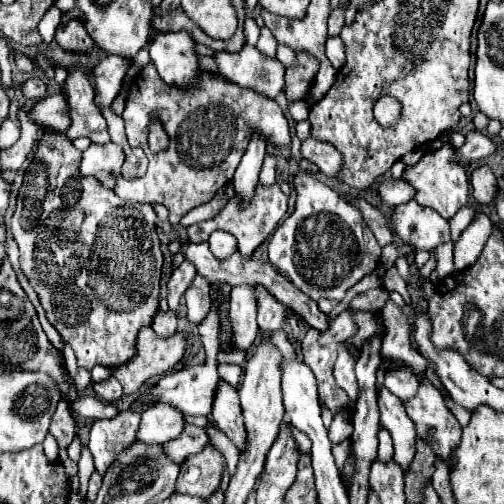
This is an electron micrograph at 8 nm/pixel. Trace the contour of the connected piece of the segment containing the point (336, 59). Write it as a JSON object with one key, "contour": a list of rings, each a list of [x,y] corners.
{"contour":[[[328,37],[326,55],[332,59],[332,65],[339,71],[346,62],[345,47],[342,45],[340,37]]]}

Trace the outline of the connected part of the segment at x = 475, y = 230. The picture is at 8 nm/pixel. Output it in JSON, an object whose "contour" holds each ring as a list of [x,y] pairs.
{"contour":[[[480,211],[476,215],[476,219],[462,231],[462,235],[458,237],[458,241],[454,241],[454,265],[456,271],[468,269],[476,263],[488,235],[492,233],[494,225],[488,217],[488,213]]]}

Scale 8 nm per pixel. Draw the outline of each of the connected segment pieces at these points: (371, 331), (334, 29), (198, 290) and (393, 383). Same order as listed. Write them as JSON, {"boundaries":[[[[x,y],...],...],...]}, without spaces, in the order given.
{"boundaries":[[[[364,311],[356,313],[356,323],[358,323],[358,333],[354,337],[350,337],[348,341],[362,347],[364,341],[368,341],[370,337],[374,337],[378,333],[378,325],[372,319],[372,313],[364,313]]],[[[336,7],[330,15],[330,23],[328,23],[328,33],[330,35],[338,35],[344,27],[344,13],[348,7]]],[[[194,277],[190,289],[186,291],[186,305],[188,305],[188,323],[190,325],[200,325],[202,319],[210,311],[210,283],[204,277]]],[[[408,365],[396,367],[396,371],[386,371],[386,381],[384,385],[396,395],[396,397],[406,397],[412,399],[416,395],[416,387],[420,387],[420,381],[412,373]]]]}

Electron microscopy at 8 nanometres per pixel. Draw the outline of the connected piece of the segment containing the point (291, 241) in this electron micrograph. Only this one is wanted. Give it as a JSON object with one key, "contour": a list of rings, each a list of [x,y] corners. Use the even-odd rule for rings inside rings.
{"contour":[[[298,171],[294,175],[294,191],[296,191],[296,209],[274,231],[268,247],[268,259],[282,275],[286,275],[308,297],[312,299],[326,297],[342,301],[342,297],[352,285],[356,285],[364,275],[376,269],[382,247],[378,245],[372,231],[366,227],[360,211],[352,203],[348,203],[342,195],[320,183],[310,171]]]}

